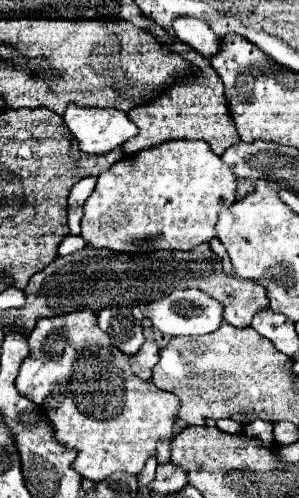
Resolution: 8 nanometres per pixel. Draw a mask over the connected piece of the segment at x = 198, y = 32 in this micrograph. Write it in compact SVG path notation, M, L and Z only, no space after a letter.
M176 17L172 21L172 29L182 43L190 45L204 57L212 57L212 53L220 49L220 41L206 21L200 21L196 17Z

